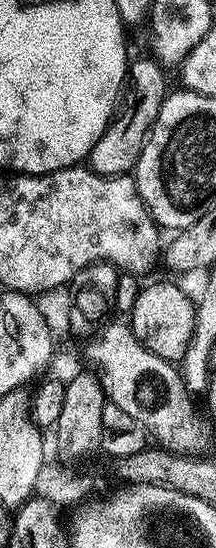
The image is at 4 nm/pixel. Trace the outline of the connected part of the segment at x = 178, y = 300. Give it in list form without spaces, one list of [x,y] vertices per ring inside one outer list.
[[[152,282],[145,285],[137,296],[130,313],[130,325],[134,336],[154,356],[162,356],[162,360],[180,364],[190,346],[195,332],[195,316],[197,303],[180,286],[172,282]]]

